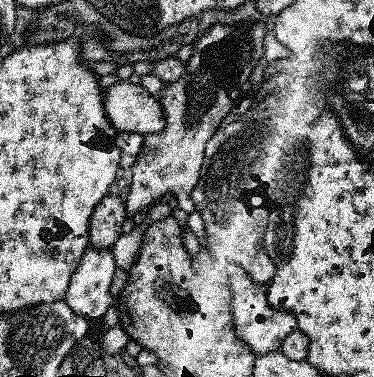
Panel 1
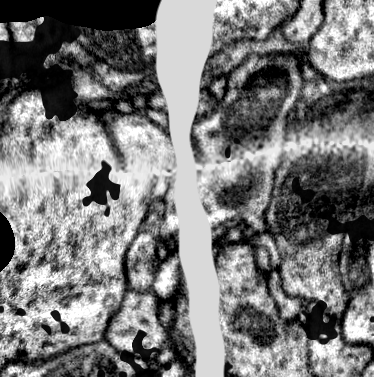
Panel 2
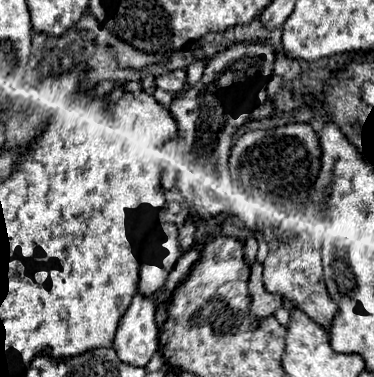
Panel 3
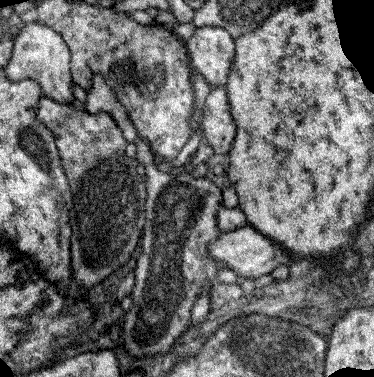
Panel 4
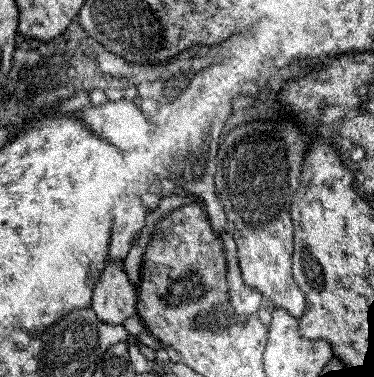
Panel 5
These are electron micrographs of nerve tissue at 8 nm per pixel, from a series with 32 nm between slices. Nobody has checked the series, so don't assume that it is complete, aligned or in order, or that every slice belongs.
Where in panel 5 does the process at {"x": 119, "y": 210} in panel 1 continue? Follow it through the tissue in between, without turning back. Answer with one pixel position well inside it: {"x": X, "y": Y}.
{"x": 130, "y": 213}

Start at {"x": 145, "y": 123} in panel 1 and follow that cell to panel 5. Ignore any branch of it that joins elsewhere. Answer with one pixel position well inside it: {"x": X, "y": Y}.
{"x": 128, "y": 127}

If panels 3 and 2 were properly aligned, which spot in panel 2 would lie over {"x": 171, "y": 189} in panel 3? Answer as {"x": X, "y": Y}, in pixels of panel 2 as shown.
{"x": 155, "y": 199}

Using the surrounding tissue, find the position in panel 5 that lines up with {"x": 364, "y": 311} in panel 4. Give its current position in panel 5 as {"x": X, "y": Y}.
{"x": 35, "y": 34}

